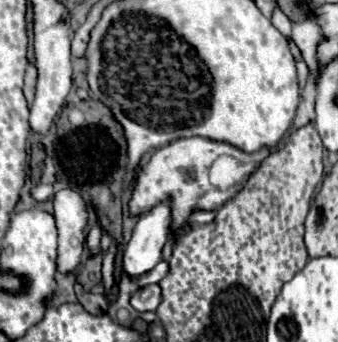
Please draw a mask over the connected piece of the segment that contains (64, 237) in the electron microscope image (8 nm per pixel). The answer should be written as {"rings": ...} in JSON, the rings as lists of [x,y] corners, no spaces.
{"rings":[[[65,188],[53,196],[55,220],[59,230],[59,258],[57,268],[61,272],[71,272],[77,268],[83,244],[85,244],[85,226],[87,226],[87,206],[79,190]]]}

